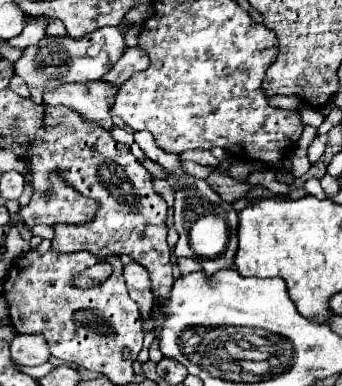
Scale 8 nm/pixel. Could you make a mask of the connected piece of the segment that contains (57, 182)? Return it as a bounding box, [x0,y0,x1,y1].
[19,175,98,227]

